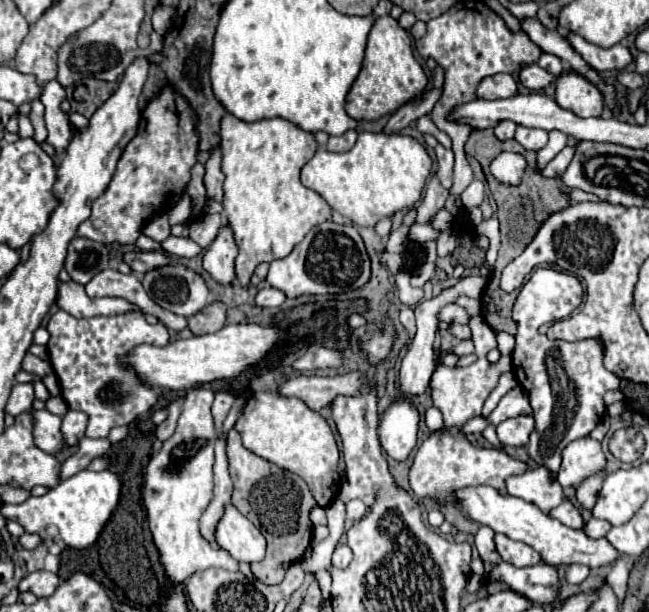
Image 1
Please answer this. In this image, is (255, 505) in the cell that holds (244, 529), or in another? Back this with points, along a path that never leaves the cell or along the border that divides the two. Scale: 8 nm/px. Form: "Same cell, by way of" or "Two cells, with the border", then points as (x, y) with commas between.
Two cells, with the border (231, 503), (234, 503), (234, 506), (248, 520), (257, 525), (263, 537), (266, 538), (267, 552), (264, 559), (259, 562), (250, 563)

